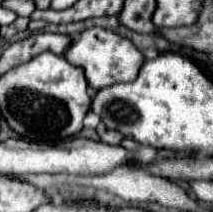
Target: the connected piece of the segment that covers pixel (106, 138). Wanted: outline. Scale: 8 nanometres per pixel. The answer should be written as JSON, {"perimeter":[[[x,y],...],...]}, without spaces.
{"perimeter":[[[102,123],[96,127],[96,131],[98,131],[98,135],[100,135],[100,141],[102,141],[102,143],[108,143],[108,145],[120,145],[122,139],[124,139],[122,133],[110,131],[110,129],[106,129]]]}

